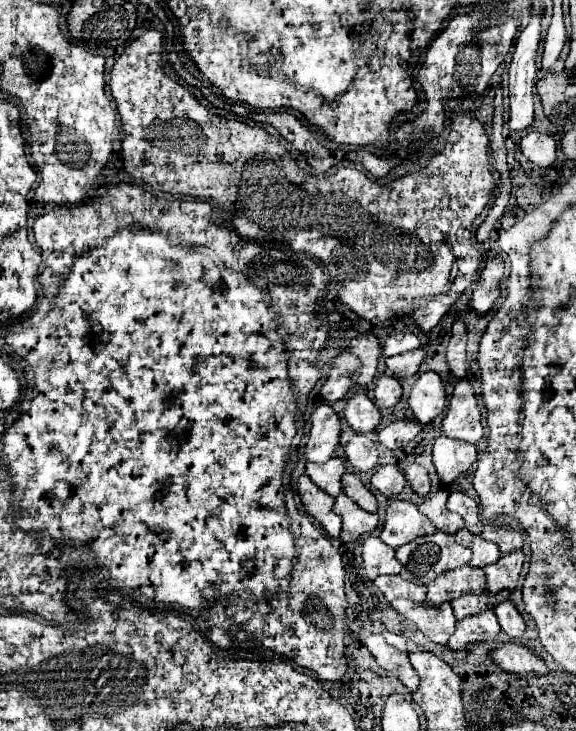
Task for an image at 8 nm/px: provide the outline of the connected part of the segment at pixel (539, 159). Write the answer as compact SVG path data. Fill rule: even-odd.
M529 132L521 138L521 152L537 166L551 166L555 160L555 150L557 144L549 134Z

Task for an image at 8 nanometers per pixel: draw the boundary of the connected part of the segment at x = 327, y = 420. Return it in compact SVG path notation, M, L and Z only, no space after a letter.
M317 404L311 414L311 432L305 446L305 458L309 462L325 462L333 456L339 444L339 418L329 404Z

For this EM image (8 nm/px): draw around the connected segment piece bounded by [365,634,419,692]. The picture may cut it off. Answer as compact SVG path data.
M371 634L365 640L365 646L369 648L369 652L375 656L375 660L379 662L379 666L387 672L391 672L393 676L397 676L411 692L417 690L419 686L419 676L413 670L409 656L405 652L399 652L397 648L389 646L381 634Z

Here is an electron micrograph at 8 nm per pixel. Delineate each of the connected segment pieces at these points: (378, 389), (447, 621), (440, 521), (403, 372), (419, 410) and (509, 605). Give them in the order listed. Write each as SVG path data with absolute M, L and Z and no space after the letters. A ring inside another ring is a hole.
M381 376L377 378L377 384L375 384L375 404L379 408L385 408L385 406L395 406L397 400L401 398L401 384L393 378L393 376Z
M397 598L391 602L391 606L417 624L417 628L435 644L447 644L449 636L455 628L455 616L449 602L439 604L433 608L433 604L413 604L409 600Z
M439 490L437 494L429 496L423 504L419 504L419 510L421 510L425 516L429 516L429 520L431 520L439 530L443 530L443 532L447 532L447 534L455 534L457 530L465 528L465 522L463 522L463 518L461 518L459 514L453 514L453 512L447 510L447 506L445 506L447 496L449 496L449 494L447 494L445 490Z
M419 348L413 352L405 352L405 354L397 354L397 356L387 358L387 368L397 378L409 378L409 376L417 374L421 362L423 362L423 350Z
M423 372L413 384L407 402L419 424L433 422L433 418L443 412L447 402L441 378L435 372Z
M505 600L501 602L497 608L495 608L495 614L499 618L499 624L501 624L501 630L509 636L509 638L519 638L523 632L525 632L525 622L521 618L521 614L517 612L515 604L511 600Z

